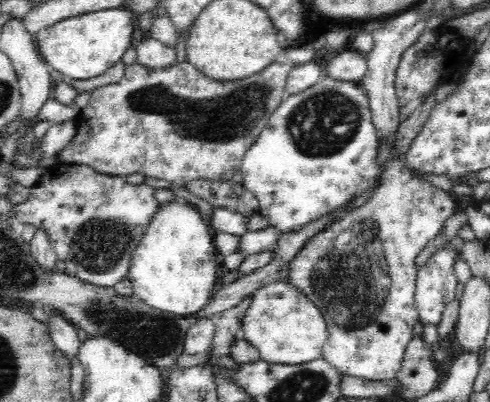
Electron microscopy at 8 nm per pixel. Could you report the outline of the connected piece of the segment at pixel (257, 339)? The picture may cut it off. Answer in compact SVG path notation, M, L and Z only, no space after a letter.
M281 279L266 284L251 295L252 302L246 310L243 323L240 324L239 337L249 341L249 344L259 351L261 359L273 364L296 365L322 357L322 348L328 339L324 316L321 314L320 308L317 308L317 305L313 304L313 301L310 301L296 285L292 285L286 279Z

